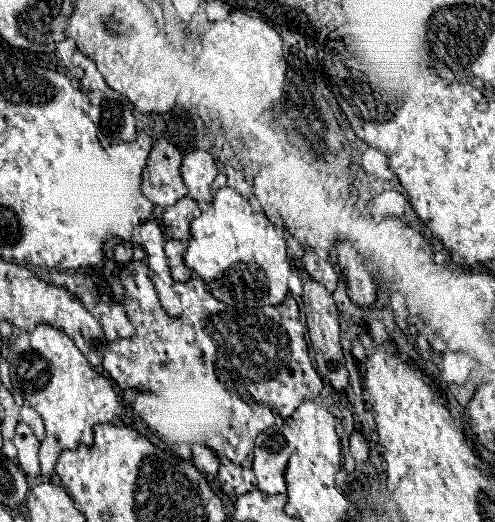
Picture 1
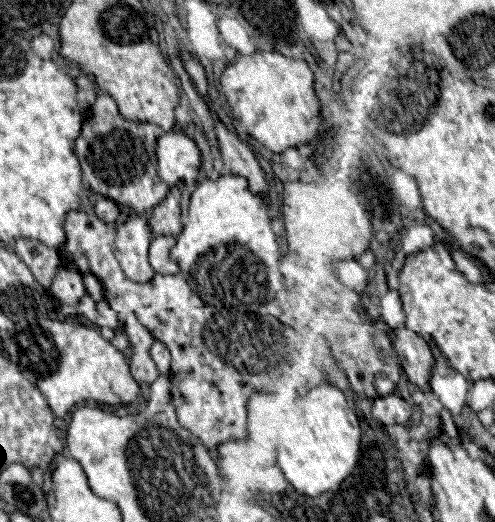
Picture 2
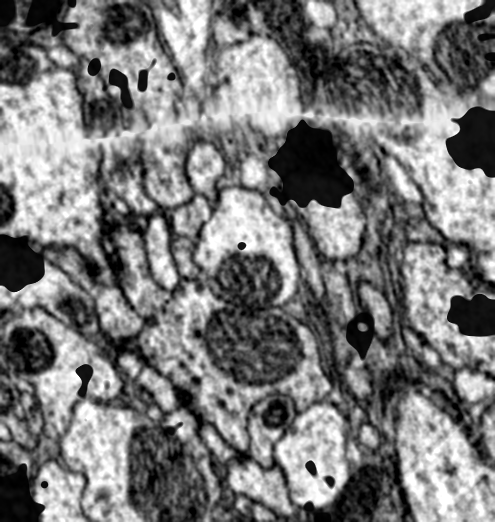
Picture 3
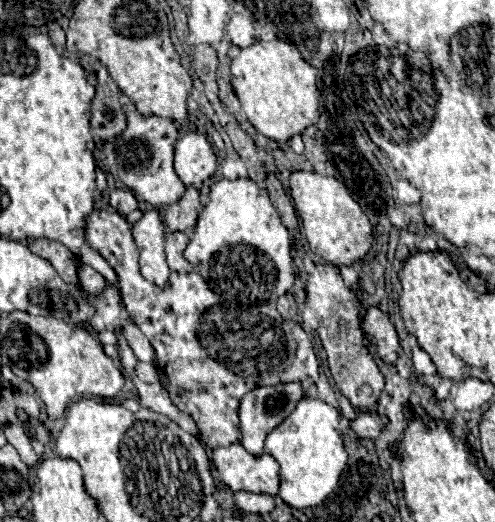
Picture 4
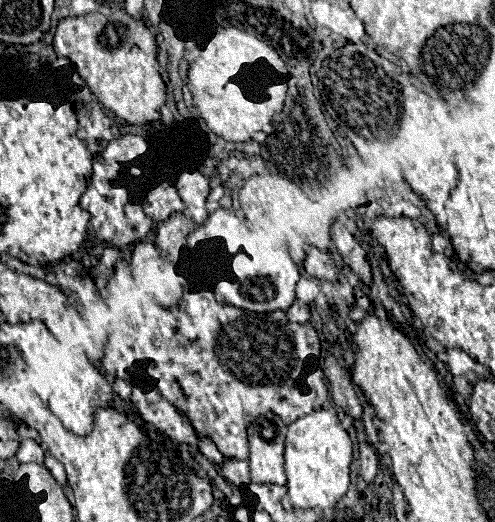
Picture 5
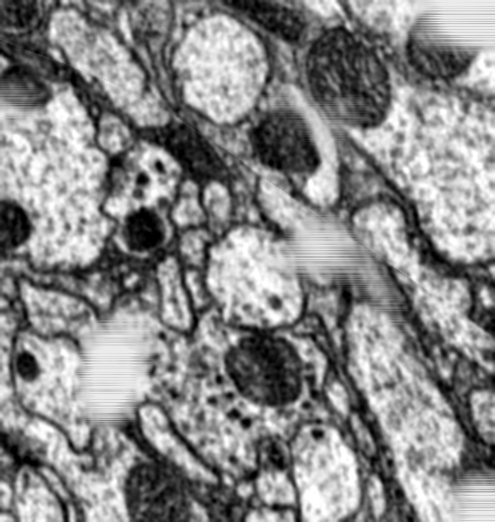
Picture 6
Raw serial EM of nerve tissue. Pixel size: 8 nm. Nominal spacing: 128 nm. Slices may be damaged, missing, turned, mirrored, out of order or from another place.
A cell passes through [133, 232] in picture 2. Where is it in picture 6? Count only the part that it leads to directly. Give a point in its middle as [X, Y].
[177, 311]

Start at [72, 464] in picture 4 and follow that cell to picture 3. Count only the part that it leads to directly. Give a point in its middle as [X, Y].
[57, 491]

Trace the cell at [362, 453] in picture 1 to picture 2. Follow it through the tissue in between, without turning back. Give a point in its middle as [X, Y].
[390, 410]

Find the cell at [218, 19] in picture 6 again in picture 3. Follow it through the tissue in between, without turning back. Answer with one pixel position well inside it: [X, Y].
[261, 94]

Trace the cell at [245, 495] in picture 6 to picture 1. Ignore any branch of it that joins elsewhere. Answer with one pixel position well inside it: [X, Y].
[234, 480]

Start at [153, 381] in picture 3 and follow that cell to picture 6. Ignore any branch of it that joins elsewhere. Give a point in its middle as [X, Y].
[154, 422]

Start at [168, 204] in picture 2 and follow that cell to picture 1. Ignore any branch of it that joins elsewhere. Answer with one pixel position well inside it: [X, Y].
[177, 217]

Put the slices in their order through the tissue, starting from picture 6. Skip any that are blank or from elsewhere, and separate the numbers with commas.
6, 5, 1, 3, 4, 2

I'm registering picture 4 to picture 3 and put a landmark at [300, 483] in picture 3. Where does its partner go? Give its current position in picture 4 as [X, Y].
[293, 484]

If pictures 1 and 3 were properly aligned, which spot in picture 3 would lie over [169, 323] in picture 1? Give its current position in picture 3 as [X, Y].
[164, 305]

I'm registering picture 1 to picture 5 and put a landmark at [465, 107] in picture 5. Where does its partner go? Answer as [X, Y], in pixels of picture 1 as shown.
[458, 81]

